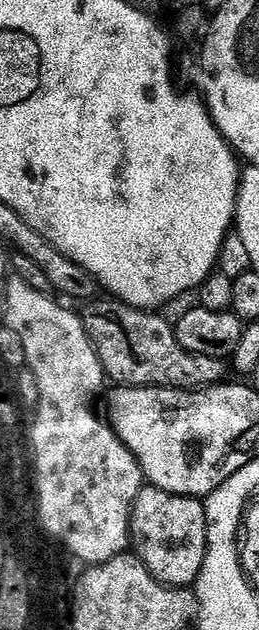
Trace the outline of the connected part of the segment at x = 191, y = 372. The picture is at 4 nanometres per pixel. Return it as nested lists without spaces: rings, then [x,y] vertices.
[[[107,301],[111,303],[92,302],[84,311],[81,318],[89,333],[91,342],[95,344],[95,352],[103,366],[103,374],[112,384],[120,387],[174,387],[180,391],[198,391],[205,387],[216,386],[228,378],[228,364],[222,359],[201,357],[186,351],[177,341],[174,326],[162,319],[162,314],[148,313],[146,310],[130,307],[128,303]]]

